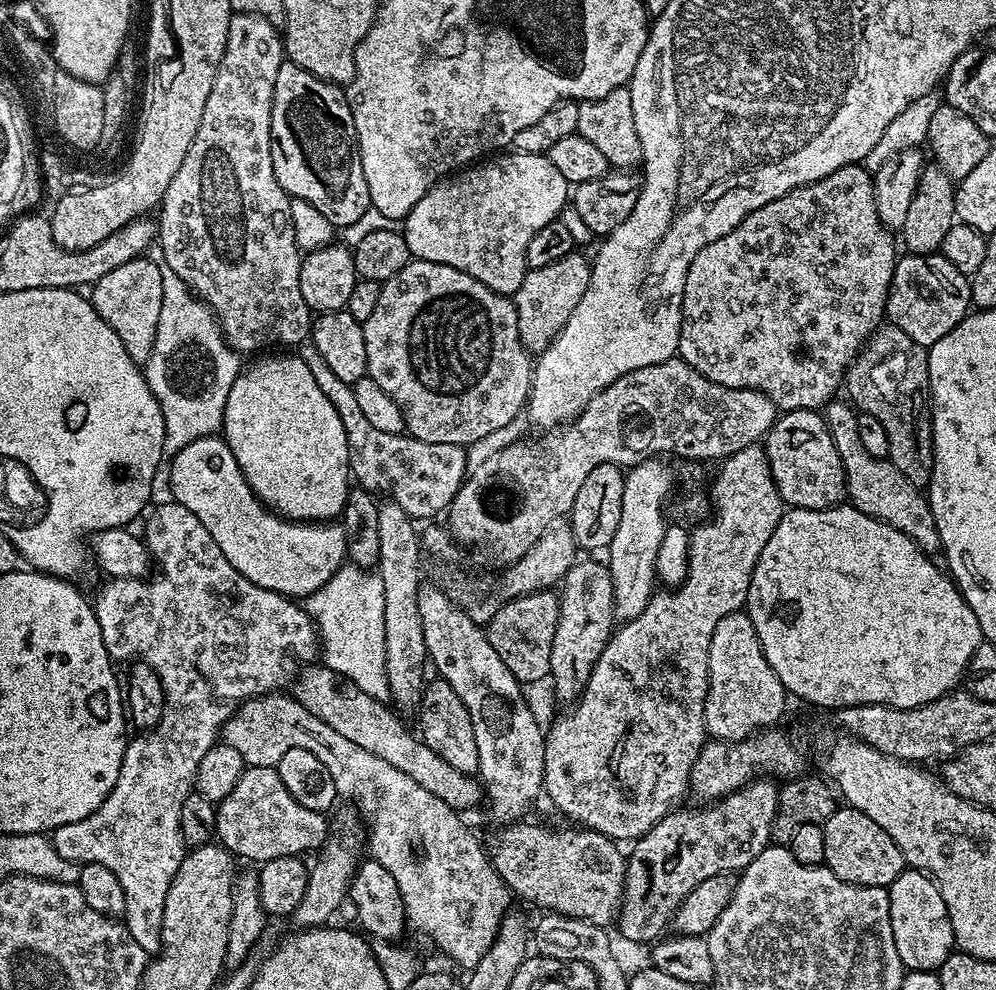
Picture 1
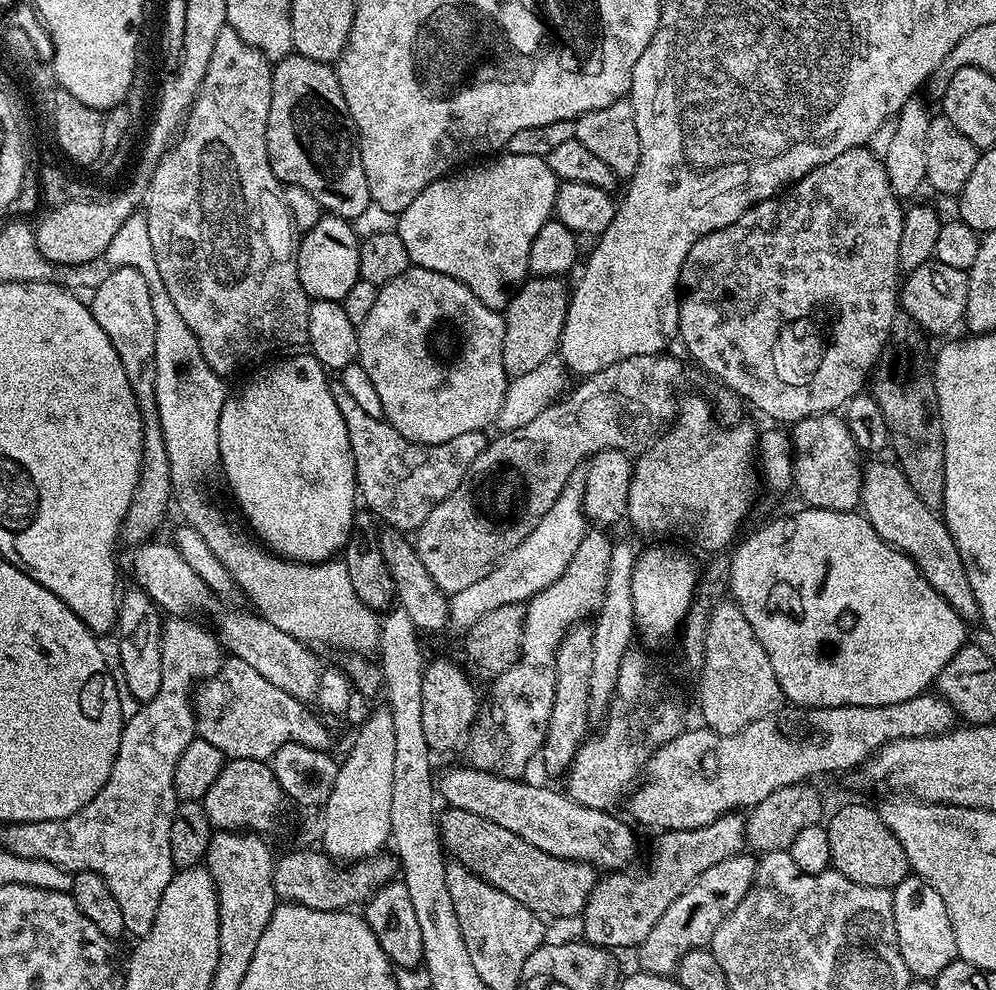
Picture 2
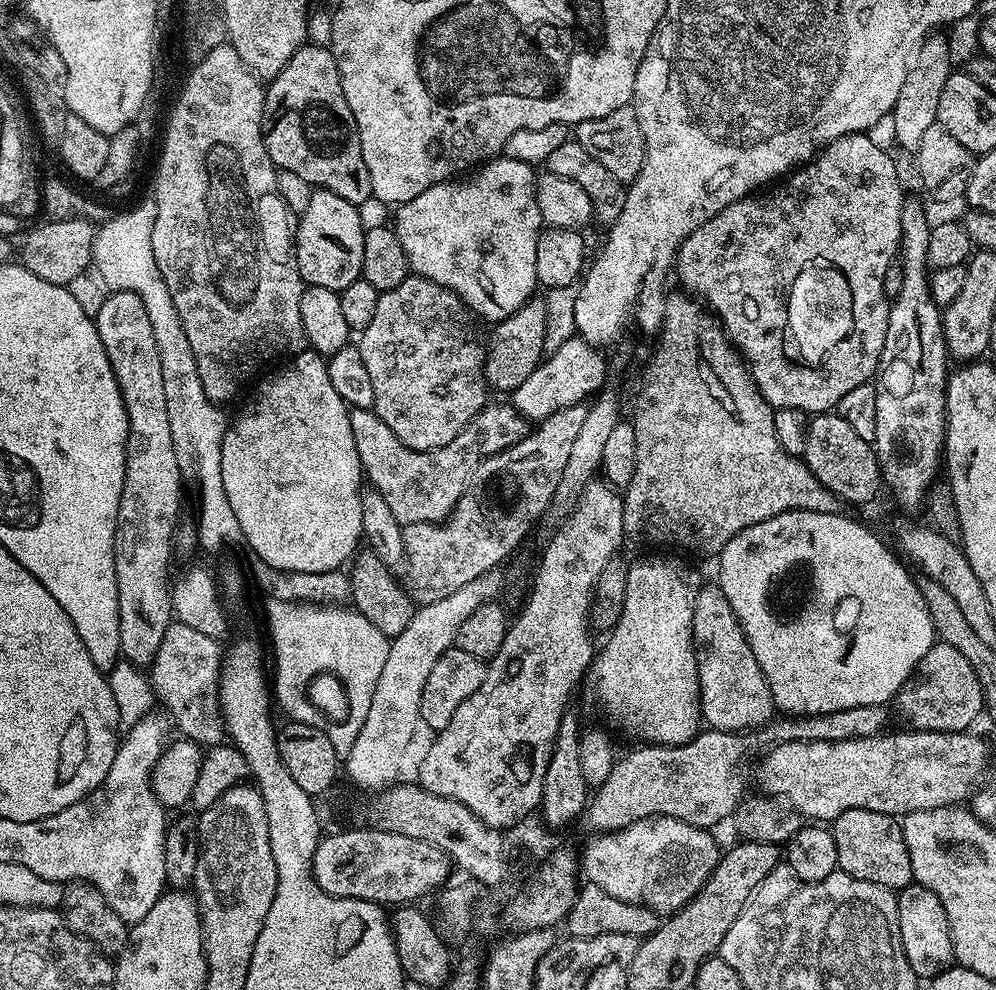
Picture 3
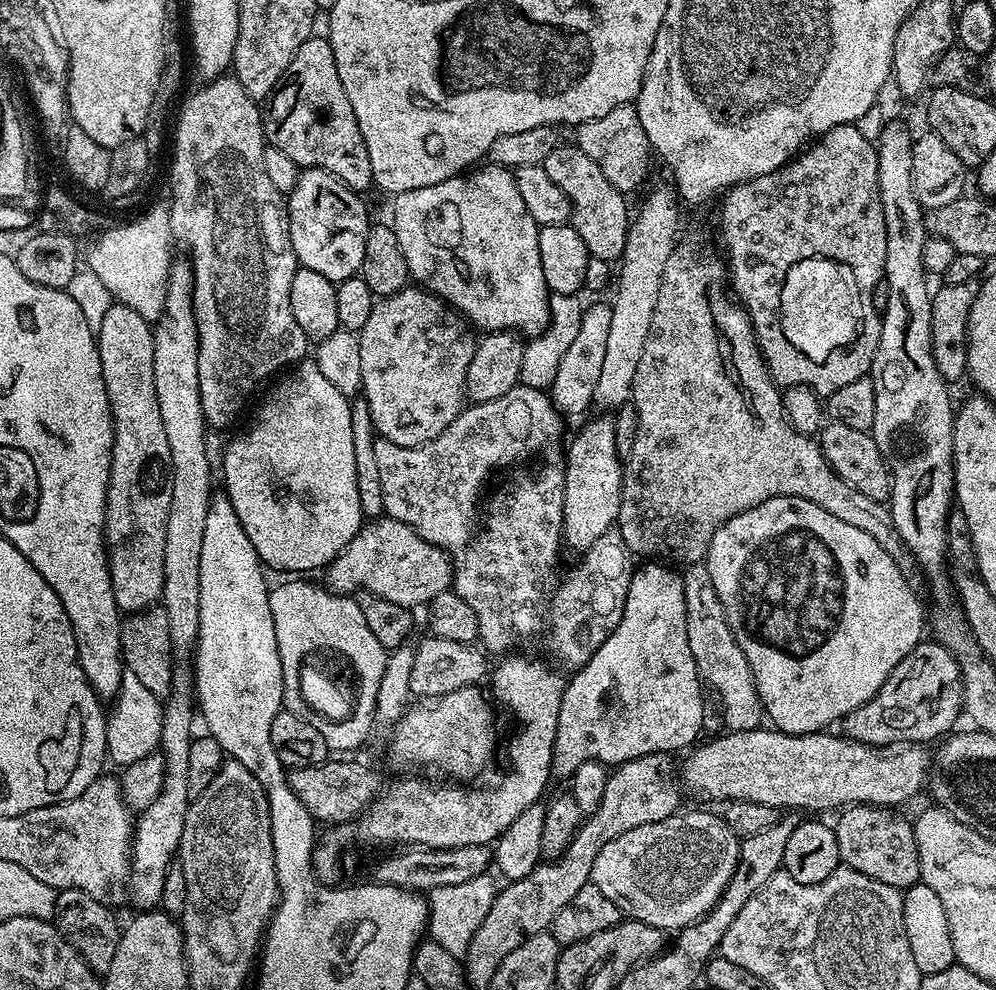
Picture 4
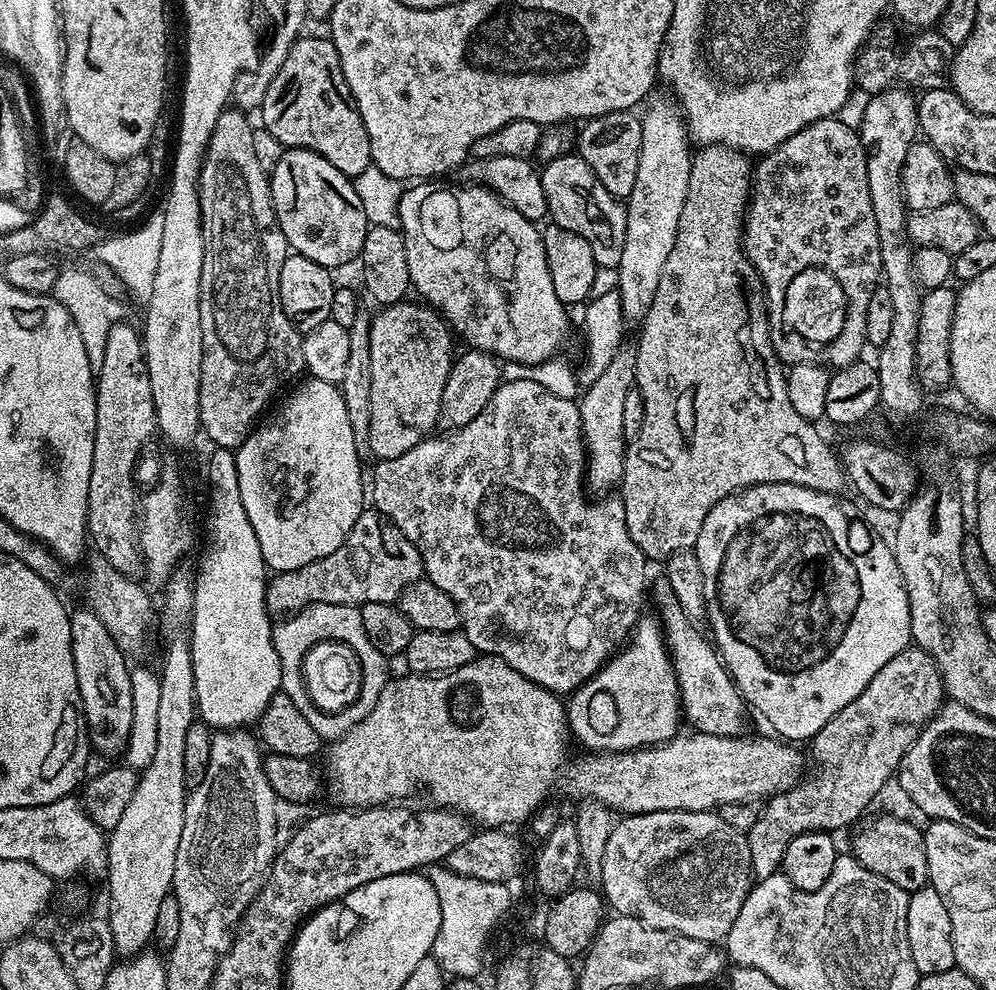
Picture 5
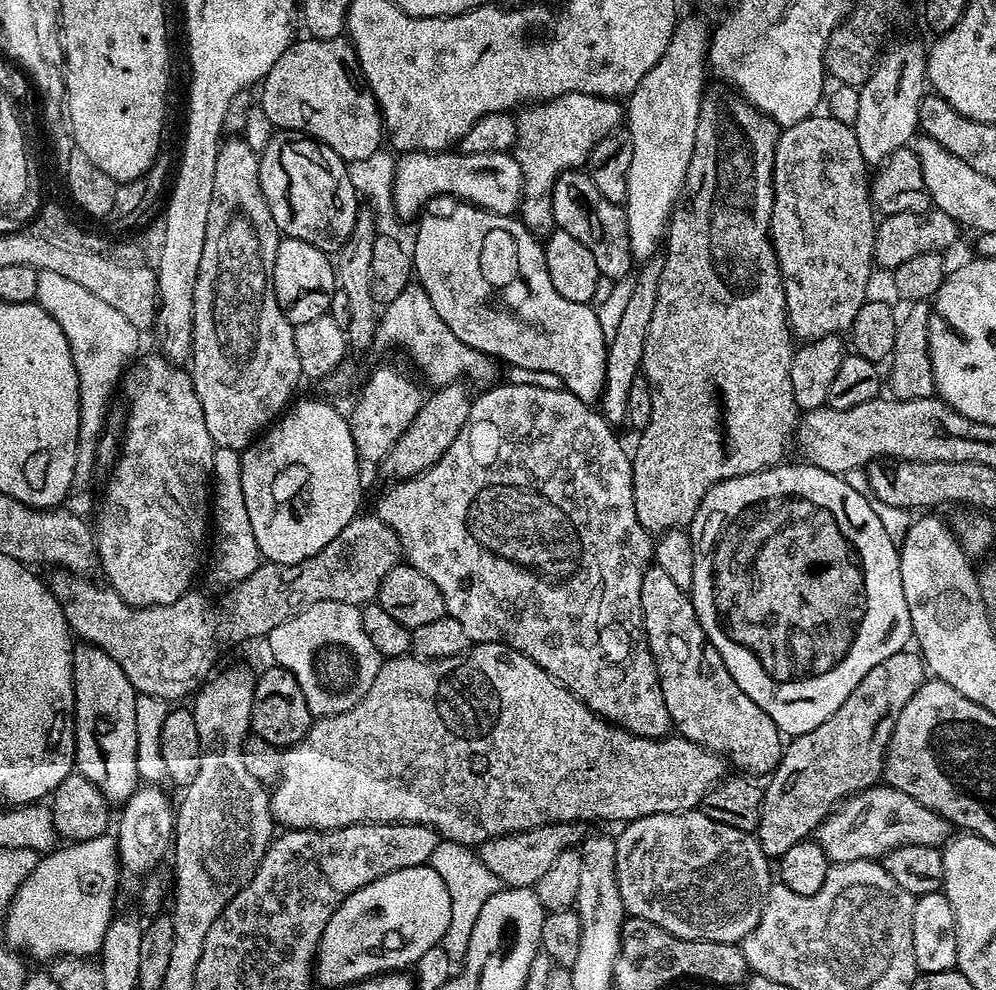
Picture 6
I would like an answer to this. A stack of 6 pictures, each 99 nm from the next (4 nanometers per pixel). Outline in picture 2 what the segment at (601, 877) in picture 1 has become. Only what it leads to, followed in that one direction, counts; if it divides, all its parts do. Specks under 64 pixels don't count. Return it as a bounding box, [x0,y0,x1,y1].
[438,807,598,917]

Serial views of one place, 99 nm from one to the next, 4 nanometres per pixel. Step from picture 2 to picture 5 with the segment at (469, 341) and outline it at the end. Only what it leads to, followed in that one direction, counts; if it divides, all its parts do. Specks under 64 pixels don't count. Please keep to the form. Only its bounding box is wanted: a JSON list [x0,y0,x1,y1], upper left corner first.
[370,303,454,460]

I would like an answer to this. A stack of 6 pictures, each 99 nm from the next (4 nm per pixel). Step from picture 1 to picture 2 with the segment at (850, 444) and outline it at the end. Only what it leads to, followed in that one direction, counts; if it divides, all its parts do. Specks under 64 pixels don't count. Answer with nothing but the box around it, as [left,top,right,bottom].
[860,458,980,622]

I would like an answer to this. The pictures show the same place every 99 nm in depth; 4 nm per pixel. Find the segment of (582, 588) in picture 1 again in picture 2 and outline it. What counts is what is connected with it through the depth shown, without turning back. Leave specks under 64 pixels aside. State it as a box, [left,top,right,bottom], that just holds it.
[539,626,594,773]

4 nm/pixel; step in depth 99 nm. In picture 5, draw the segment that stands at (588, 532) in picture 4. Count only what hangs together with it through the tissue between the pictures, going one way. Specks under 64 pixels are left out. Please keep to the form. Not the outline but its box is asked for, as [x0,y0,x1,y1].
[579,346,636,494]

